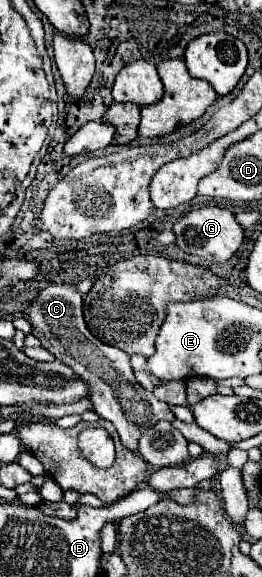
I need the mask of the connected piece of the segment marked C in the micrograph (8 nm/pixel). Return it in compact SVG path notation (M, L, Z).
M53 283L45 287L37 299L33 299L25 317L33 325L33 335L41 341L41 345L55 355L55 359L67 363L89 387L89 401L93 403L93 411L111 421L121 437L121 443L131 451L137 449L139 437L159 419L175 419L169 405L159 401L151 391L143 389L131 369L129 355L113 345L105 345L91 335L83 319L83 295L75 285L69 283Z

